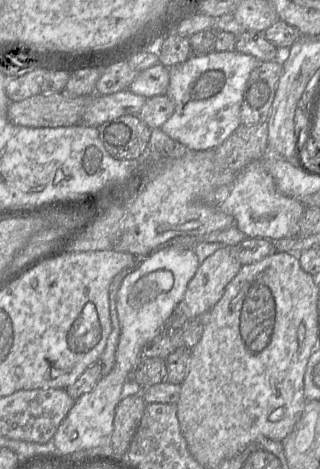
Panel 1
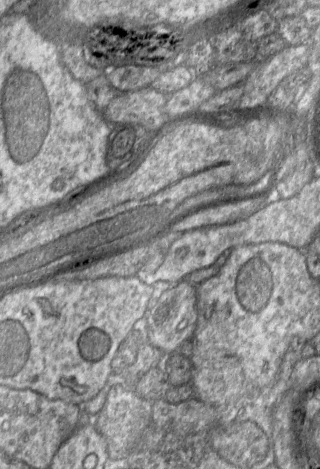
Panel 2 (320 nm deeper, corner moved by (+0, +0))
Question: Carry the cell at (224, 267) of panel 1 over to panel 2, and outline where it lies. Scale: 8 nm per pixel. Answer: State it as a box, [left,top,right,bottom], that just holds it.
[146,279,198,355]

